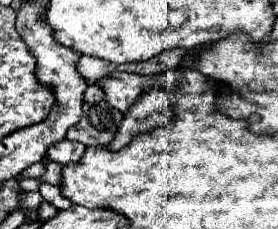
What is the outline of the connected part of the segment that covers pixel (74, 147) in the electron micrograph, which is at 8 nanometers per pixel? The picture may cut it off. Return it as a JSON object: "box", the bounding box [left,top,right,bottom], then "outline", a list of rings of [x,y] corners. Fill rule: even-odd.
{"box":[47,140,85,164],"outline":[[[61,140],[57,144],[53,144],[49,150],[47,150],[47,158],[53,160],[53,162],[59,162],[59,164],[77,164],[81,162],[83,154],[85,154],[85,146],[81,142],[71,142],[71,140]]]}

